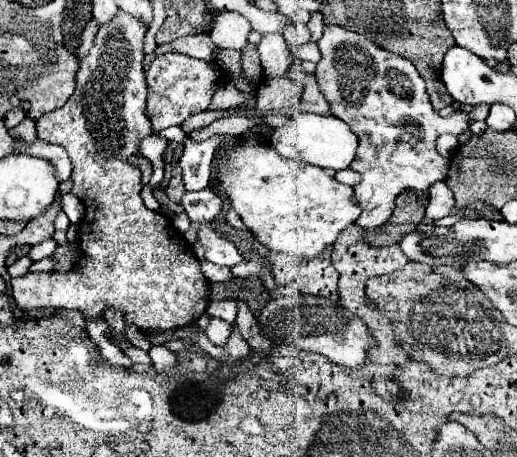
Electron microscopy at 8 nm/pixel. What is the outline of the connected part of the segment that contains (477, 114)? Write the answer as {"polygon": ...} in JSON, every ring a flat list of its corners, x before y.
{"polygon":[[326,24,324,34,318,40,318,48,322,52,322,58,316,68,318,88,324,94,326,102,330,104,330,112,334,116,346,120,354,128,354,132,358,134,358,140,360,140,356,158,350,164,350,168,362,176,360,184,354,186,354,200,362,208,362,214,356,220,356,224,366,230,372,230,390,220,394,202,402,190,428,192,428,186,432,182,446,178,450,164,446,162,446,158,442,158,436,152,436,138,444,132,460,134,462,130,468,128,470,120,486,120,490,106,486,106,486,104,476,106,468,118,464,112,456,112,454,116,448,116,448,118,438,116,430,104,430,98,426,92,426,82,410,60,402,58,400,54,384,50,372,38,366,38,344,26]]}

